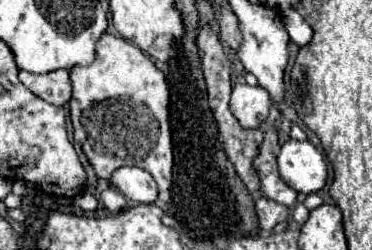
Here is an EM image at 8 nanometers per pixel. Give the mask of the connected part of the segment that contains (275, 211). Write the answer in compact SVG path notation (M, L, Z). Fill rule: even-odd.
M267 198L255 200L255 212L257 212L261 234L271 234L275 224L287 220L287 208L279 206L277 202L267 200Z

